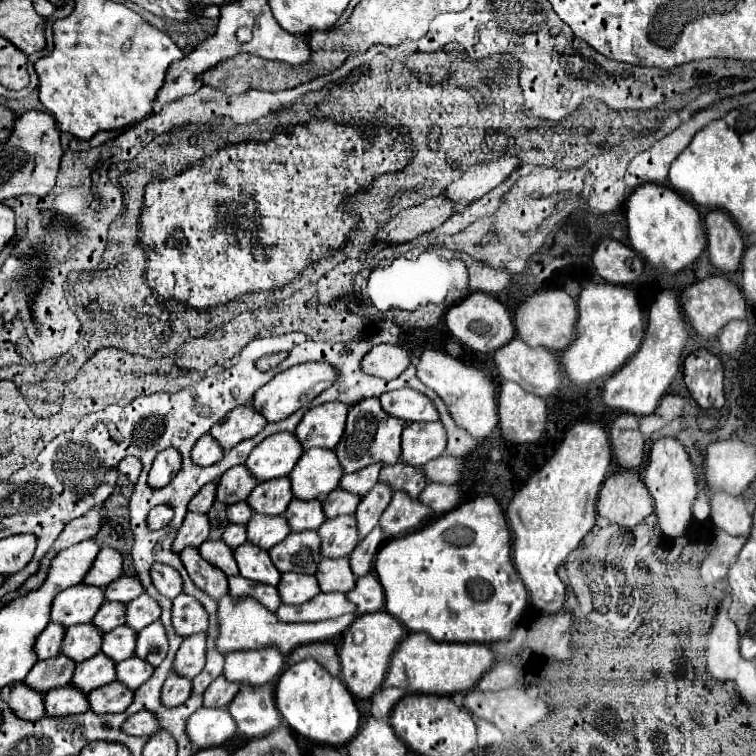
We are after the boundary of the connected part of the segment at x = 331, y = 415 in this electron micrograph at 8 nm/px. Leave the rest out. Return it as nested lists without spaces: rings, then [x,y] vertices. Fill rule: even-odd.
[[[328,402],[316,408],[310,408],[298,428],[296,438],[304,450],[310,448],[334,448],[342,438],[344,424],[346,424],[348,406],[342,402]]]

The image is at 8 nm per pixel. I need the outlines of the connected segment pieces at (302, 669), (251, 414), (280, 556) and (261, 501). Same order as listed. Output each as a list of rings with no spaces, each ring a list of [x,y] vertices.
[[[300,660],[282,672],[274,688],[276,708],[286,718],[292,730],[318,744],[344,746],[360,726],[360,712],[348,688],[340,678],[326,672],[316,660]]]
[[[250,404],[238,406],[226,414],[226,418],[210,430],[210,436],[222,446],[222,450],[234,448],[238,442],[252,438],[266,426],[266,420],[250,408]]]
[[[296,532],[288,534],[280,544],[268,550],[278,572],[296,572],[296,574],[314,574],[320,552],[318,552],[318,534],[316,532]]]
[[[278,478],[278,480],[260,482],[252,490],[252,494],[248,496],[246,502],[256,514],[280,516],[280,514],[284,514],[284,510],[292,498],[294,496],[290,496],[290,480]]]

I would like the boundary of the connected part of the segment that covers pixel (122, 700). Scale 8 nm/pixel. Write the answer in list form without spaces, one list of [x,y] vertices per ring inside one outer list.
[[[110,682],[88,694],[90,712],[92,714],[120,714],[130,706],[132,696],[134,696],[132,690],[122,688],[122,684],[118,682]]]

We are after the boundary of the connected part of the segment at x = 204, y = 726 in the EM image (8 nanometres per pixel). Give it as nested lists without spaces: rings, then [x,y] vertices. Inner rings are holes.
[[[200,708],[188,718],[186,736],[194,748],[202,750],[226,744],[236,736],[236,732],[234,722],[230,720],[230,716],[226,716],[226,708]]]

